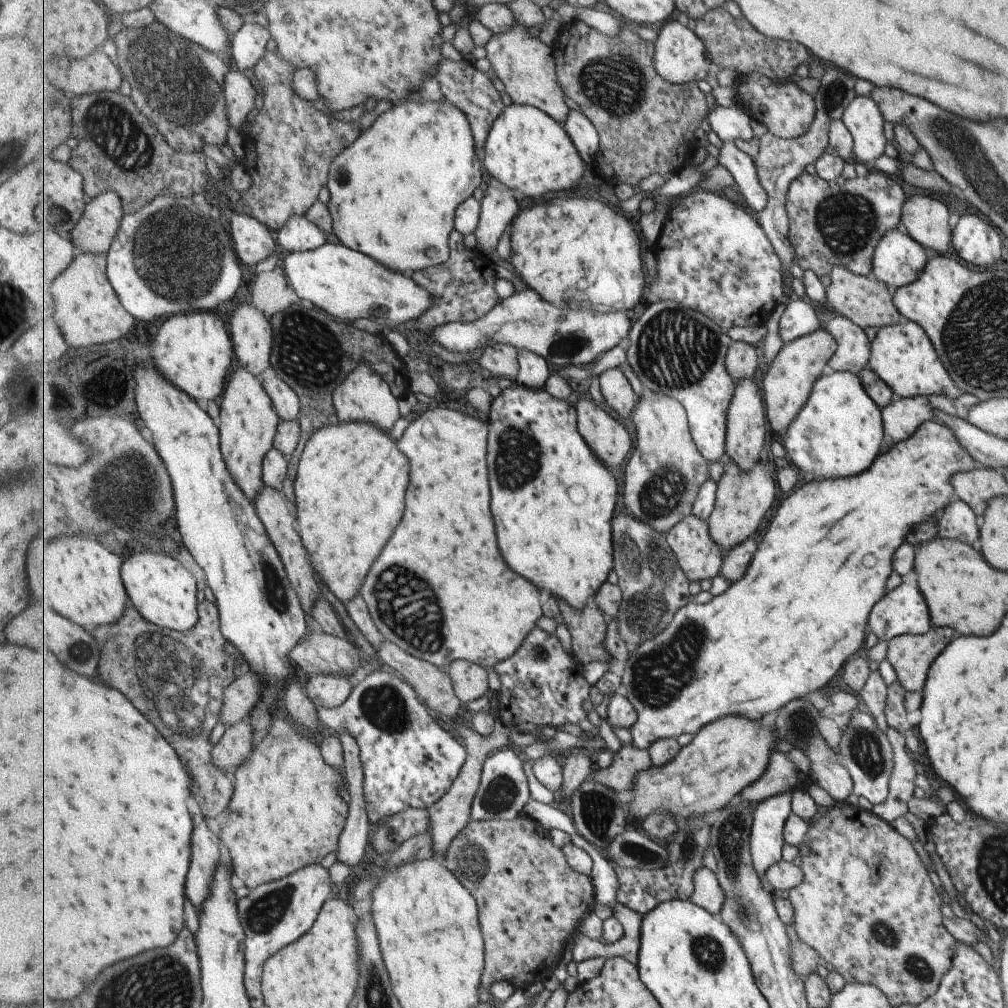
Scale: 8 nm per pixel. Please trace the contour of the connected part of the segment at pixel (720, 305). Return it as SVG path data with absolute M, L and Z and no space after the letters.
M699 188L698 192L681 199L670 210L651 256L656 261L657 269L657 274L651 278L651 293L657 292L657 296L661 294L665 300L677 300L687 308L706 314L726 331L735 327L767 324L777 305L786 301L783 264L764 227L751 210L734 204L722 193Z

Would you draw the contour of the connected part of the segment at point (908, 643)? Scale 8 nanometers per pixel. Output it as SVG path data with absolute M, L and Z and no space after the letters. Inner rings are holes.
M935 628L920 635L901 635L887 642L886 661L895 671L904 691L922 690L927 670L943 646L957 634L949 628Z

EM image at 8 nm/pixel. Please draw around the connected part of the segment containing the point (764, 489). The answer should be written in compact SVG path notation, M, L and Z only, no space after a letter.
M729 459L724 467L724 475L718 481L718 497L715 510L709 517L709 534L721 546L721 550L728 554L735 546L749 540L753 532L763 524L767 512L775 504L777 498L777 484L773 482L769 466L759 462L753 470L745 472Z

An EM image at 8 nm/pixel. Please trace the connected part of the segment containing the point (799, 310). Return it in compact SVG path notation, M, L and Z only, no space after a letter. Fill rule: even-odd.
M803 300L788 302L787 310L783 313L779 324L779 334L785 344L809 332L815 332L817 328L821 328L821 324L815 316L815 310L807 302Z

